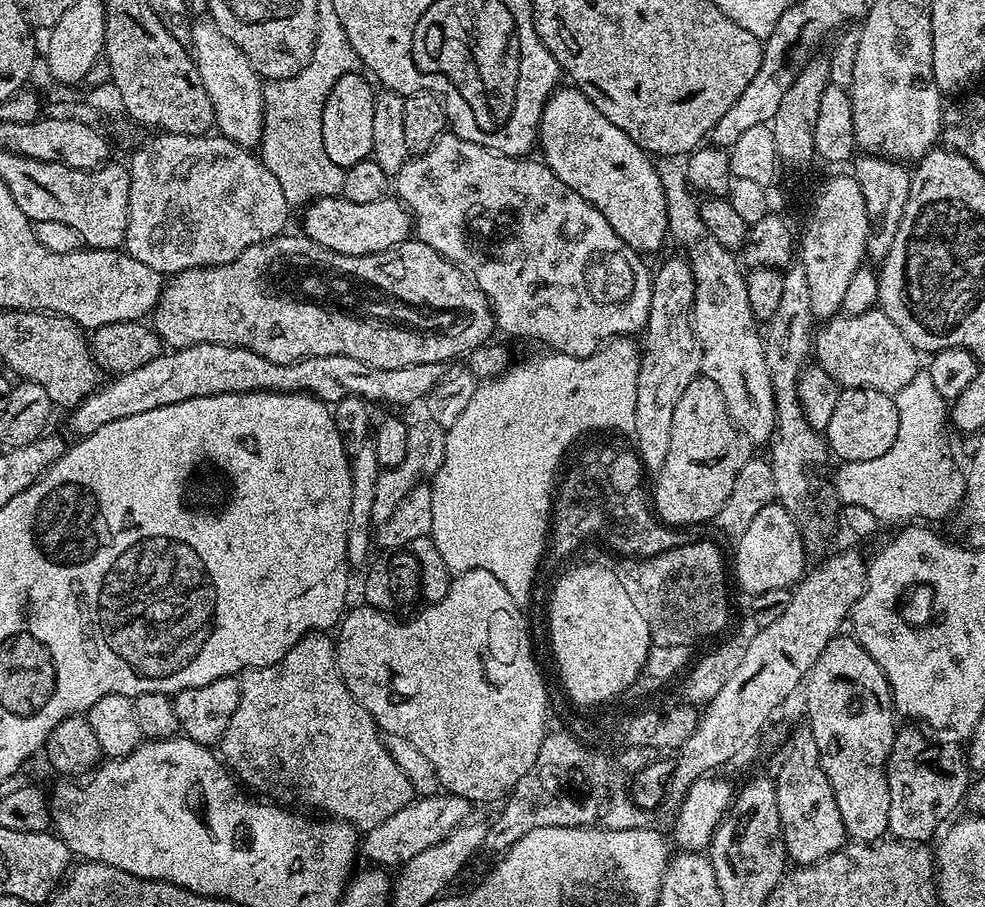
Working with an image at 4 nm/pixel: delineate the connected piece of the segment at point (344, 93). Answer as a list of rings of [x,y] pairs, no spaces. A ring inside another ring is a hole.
[[[348,72],[334,84],[322,110],[322,146],[326,146],[330,162],[345,169],[371,157],[377,95],[377,89],[372,89],[356,72]]]

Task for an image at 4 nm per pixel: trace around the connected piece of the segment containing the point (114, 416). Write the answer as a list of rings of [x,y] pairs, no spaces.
[[[195,344],[165,351],[154,358],[154,362],[138,366],[138,370],[119,373],[109,384],[107,381],[87,396],[77,408],[71,409],[70,416],[75,435],[83,438],[106,426],[106,422],[146,414],[146,410],[174,406],[174,402],[186,402],[190,398],[243,392],[302,392],[329,406],[347,396],[361,396],[373,405],[412,404],[415,400],[423,401],[441,379],[442,368],[438,364],[382,370],[345,356],[306,356],[292,364],[275,364],[270,358],[262,358],[245,348]]]

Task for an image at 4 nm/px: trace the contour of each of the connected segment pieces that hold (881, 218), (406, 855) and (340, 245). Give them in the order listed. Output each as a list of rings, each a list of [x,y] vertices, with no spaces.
[[[879,154],[857,155],[852,166],[850,172],[861,187],[863,201],[866,202],[866,216],[869,219],[866,256],[869,261],[882,262],[890,254],[890,246],[894,246],[894,234],[898,234],[898,222],[902,222],[902,210],[906,206],[906,198],[910,198],[912,172],[904,169],[907,167],[901,161]]]
[[[435,794],[417,797],[383,823],[367,829],[360,842],[361,853],[363,857],[365,854],[370,858],[371,863],[383,867],[399,867],[407,863],[413,856],[418,855],[419,852],[442,842],[442,838],[446,838],[455,828],[459,828],[471,817],[468,815],[471,814],[472,808],[473,805],[469,801],[463,800],[461,796]]]
[[[323,196],[320,200],[313,200],[303,212],[303,235],[326,250],[347,256],[389,252],[392,248],[399,248],[414,232],[412,217],[396,198],[385,198],[378,202],[350,202],[340,196]]]

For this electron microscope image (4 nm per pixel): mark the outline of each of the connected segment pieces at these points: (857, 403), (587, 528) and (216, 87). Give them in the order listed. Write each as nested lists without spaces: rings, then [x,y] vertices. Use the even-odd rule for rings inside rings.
[[[844,388],[837,398],[837,406],[831,415],[826,431],[826,443],[831,455],[845,464],[870,464],[874,458],[882,458],[898,438],[898,406],[889,393],[879,392],[873,388]]]
[[[631,447],[628,448],[596,448],[593,452],[588,452],[585,456],[580,456],[572,465],[568,468],[568,473],[563,473],[562,479],[558,484],[558,491],[554,496],[554,507],[552,510],[552,515],[550,517],[550,535],[548,537],[548,542],[546,545],[547,551],[552,552],[557,556],[558,559],[564,560],[576,547],[579,546],[583,540],[592,540],[595,536],[601,536],[604,539],[604,544],[612,552],[621,552],[619,555],[624,558],[635,558],[637,560],[645,560],[650,558],[654,554],[662,554],[666,550],[674,550],[678,546],[686,546],[691,544],[694,536],[693,533],[690,534],[688,530],[681,530],[676,526],[669,526],[656,515],[653,505],[650,503],[650,492],[644,489],[644,476],[646,477],[646,469],[643,464],[640,462],[639,455]]]
[[[200,18],[192,25],[192,40],[190,43],[192,61],[196,64],[198,74],[202,78],[202,86],[206,86],[206,94],[210,94],[210,102],[214,106],[215,127],[219,135],[225,136],[230,142],[249,150],[256,150],[260,147],[260,139],[264,136],[264,84],[262,78],[250,66],[250,58],[218,30],[218,26],[211,18]]]

